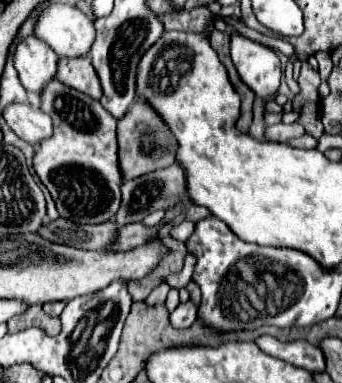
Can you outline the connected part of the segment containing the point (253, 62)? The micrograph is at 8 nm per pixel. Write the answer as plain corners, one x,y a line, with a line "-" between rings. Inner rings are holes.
230,34
230,56
242,82
260,98
270,98
280,86
280,58
274,50
240,34

